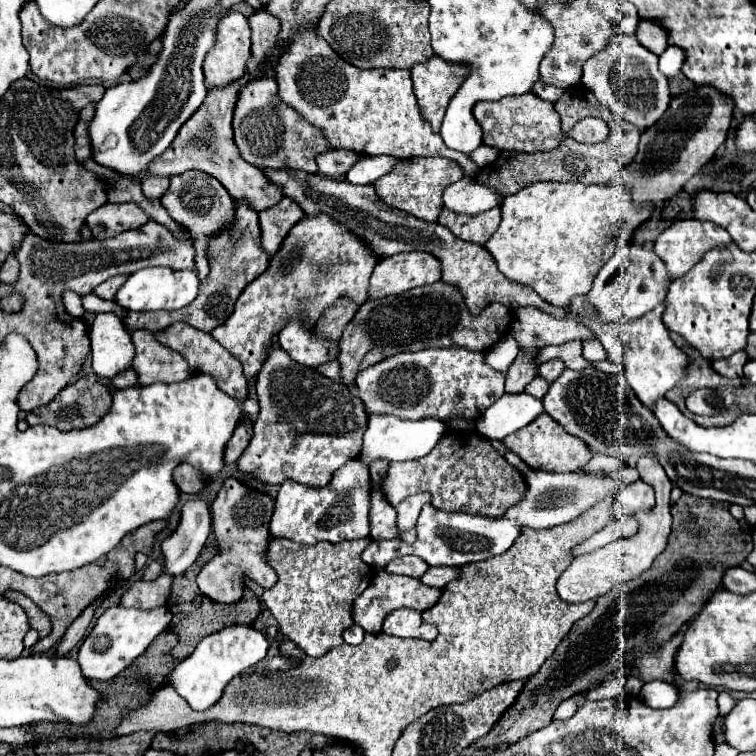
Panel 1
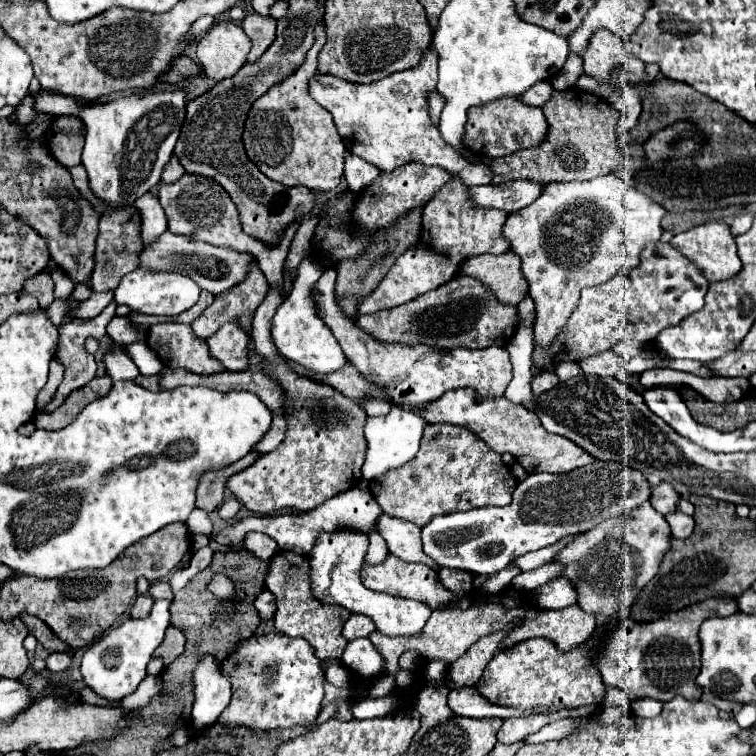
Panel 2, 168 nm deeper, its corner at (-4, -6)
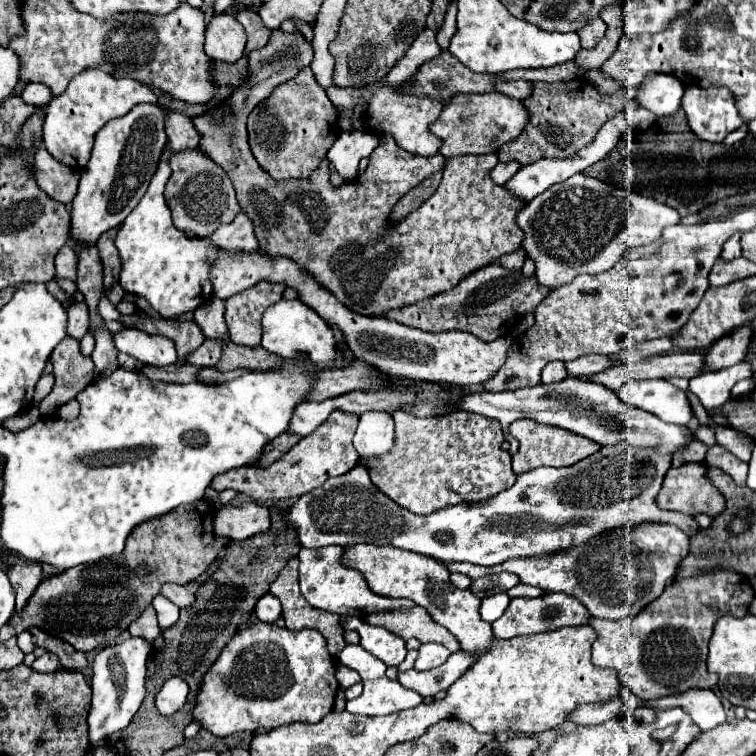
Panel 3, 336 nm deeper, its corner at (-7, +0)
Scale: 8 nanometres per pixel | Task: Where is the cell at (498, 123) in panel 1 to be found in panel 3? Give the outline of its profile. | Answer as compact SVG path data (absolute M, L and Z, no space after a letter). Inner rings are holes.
M500 92L492 94L458 94L444 104L440 118L432 124L432 132L444 140L440 154L444 158L460 156L460 154L492 154L498 148L522 134L528 124L528 110L520 100L512 100ZM466 148L476 148L474 152L466 152Z

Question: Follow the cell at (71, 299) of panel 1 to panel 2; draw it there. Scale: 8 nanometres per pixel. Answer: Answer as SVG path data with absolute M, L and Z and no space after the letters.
M53 266L51 278L53 278L53 282L55 282L55 296L57 296L57 298L63 298L63 300L69 300L71 292L73 292L73 288L75 288L73 280L71 280L59 266Z

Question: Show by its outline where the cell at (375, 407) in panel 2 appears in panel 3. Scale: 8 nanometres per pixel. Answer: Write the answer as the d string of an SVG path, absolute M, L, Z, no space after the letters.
M396 410L392 414L396 422L396 442L394 448L378 458L362 460L362 464L370 472L370 480L378 486L382 494L386 494L390 500L394 500L398 506L410 510L416 516L432 514L440 508L452 506L452 504L472 504L488 500L502 490L508 490L514 484L516 474L512 472L512 458L508 452L504 452L500 446L504 442L504 434L500 428L500 422L492 422L478 414L446 414L446 416L430 416L430 418L416 418L412 414L406 414L402 410Z

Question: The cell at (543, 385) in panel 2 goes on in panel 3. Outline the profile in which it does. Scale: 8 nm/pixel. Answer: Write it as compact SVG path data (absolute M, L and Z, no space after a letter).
M548 362L542 370L542 382L544 384L552 384L552 382L560 382L562 378L566 378L566 368L564 362Z

